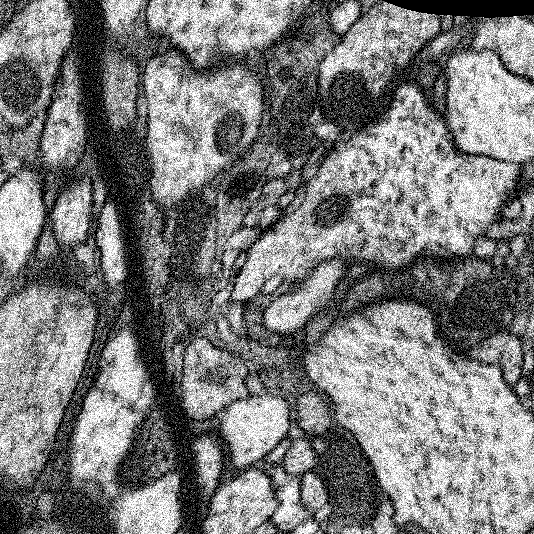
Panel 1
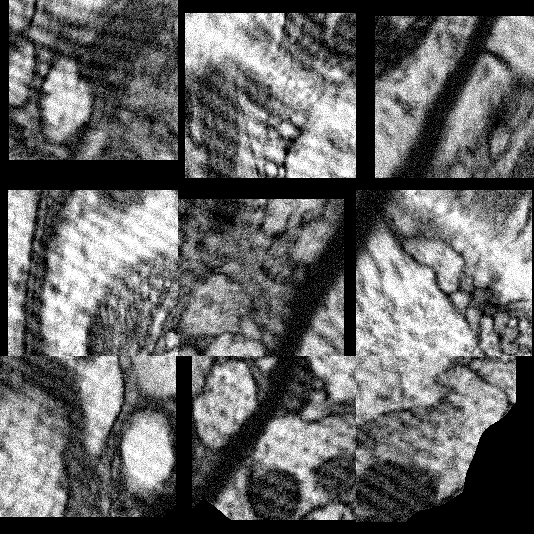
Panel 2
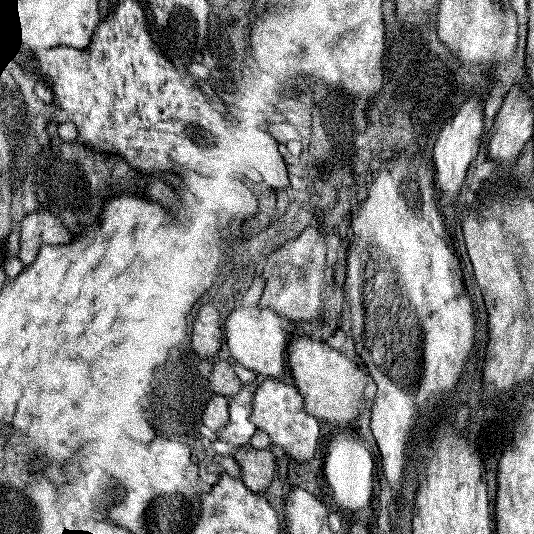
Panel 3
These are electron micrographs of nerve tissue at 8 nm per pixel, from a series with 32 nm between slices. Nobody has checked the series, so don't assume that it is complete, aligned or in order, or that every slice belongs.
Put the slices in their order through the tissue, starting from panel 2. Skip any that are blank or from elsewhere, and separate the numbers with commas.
2, 3, 1

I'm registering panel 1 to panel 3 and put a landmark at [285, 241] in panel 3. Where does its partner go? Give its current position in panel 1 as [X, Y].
[227, 349]

